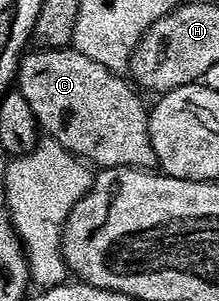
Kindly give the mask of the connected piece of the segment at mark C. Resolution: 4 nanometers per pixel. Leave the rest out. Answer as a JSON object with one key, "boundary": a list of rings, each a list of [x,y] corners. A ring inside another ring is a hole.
{"boundary":[[[34,47],[23,52],[22,60],[18,62],[16,92],[24,95],[24,99],[28,99],[28,107],[32,107],[32,115],[36,115],[39,130],[49,140],[60,143],[60,147],[67,149],[74,157],[98,169],[132,167],[153,170],[158,160],[156,151],[152,151],[152,139],[148,131],[150,122],[148,105],[138,98],[139,90],[126,77],[125,79],[104,63],[88,59],[88,55],[73,47],[64,49]]]}

